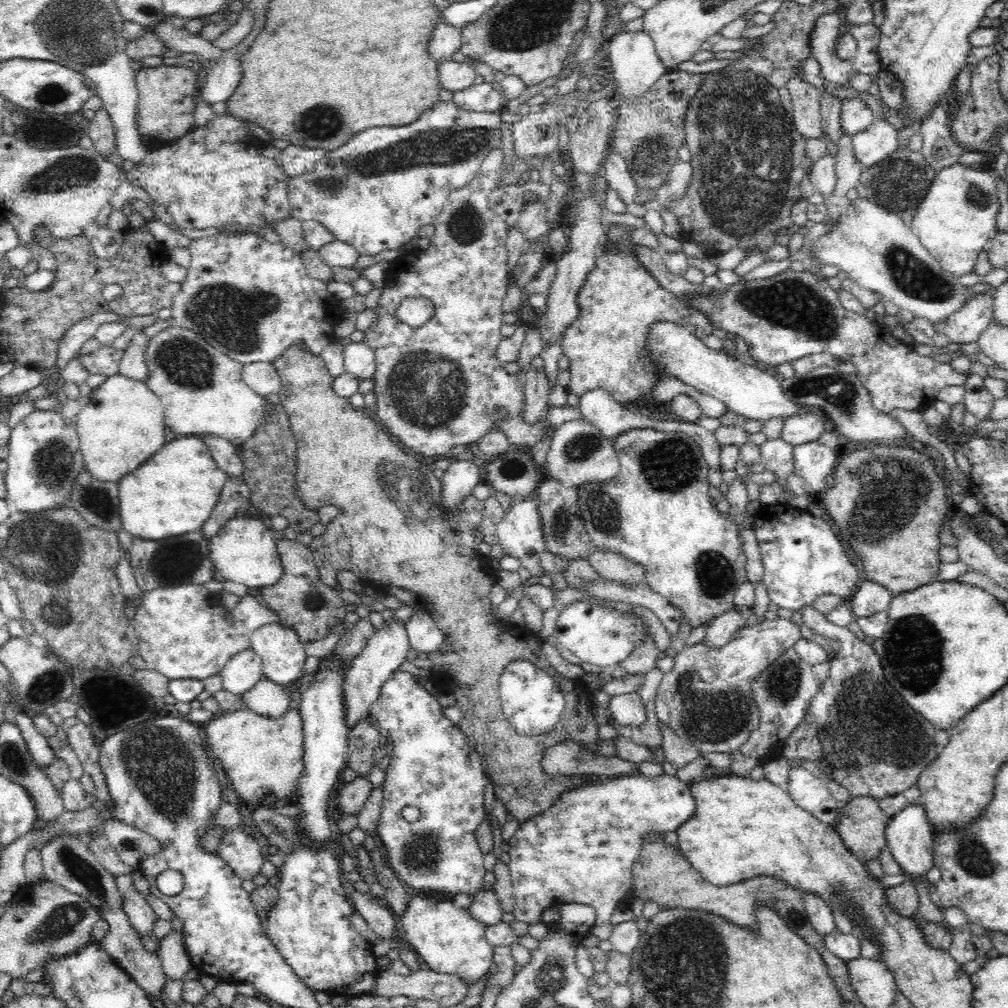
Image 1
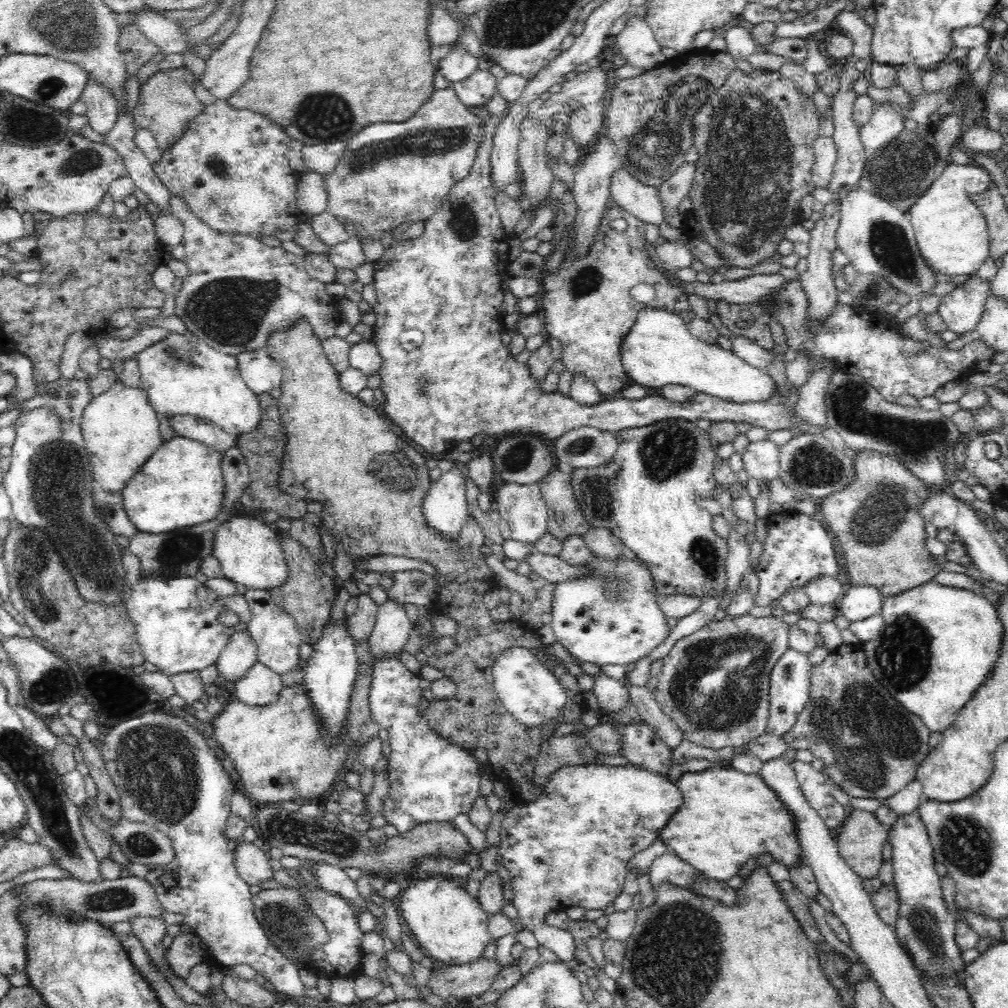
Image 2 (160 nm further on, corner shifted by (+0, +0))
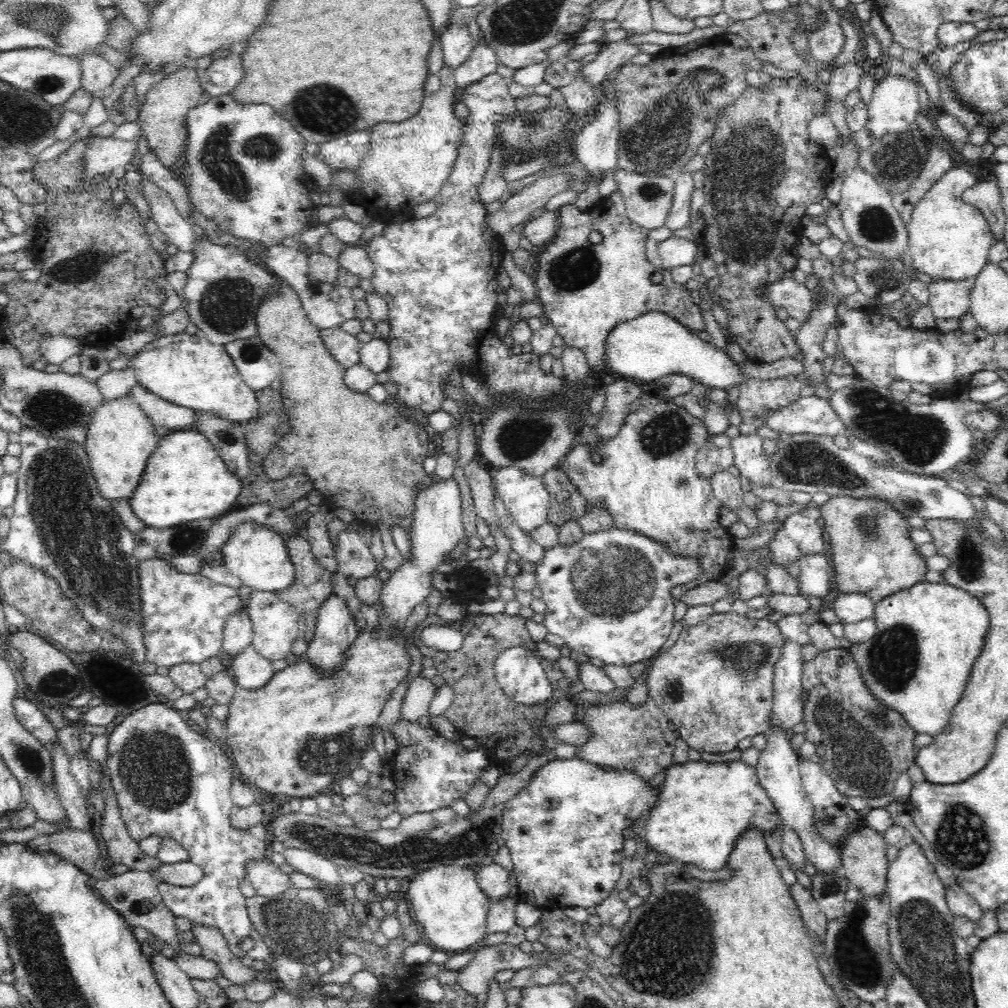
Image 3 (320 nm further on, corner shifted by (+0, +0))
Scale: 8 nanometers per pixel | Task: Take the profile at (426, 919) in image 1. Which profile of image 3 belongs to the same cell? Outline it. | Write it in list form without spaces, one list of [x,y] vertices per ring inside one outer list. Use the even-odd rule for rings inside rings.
[[[434,865],[415,874],[406,888],[410,914],[419,923],[423,934],[435,949],[456,954],[476,948],[478,941],[487,935],[487,914],[490,899],[476,881],[476,867]]]

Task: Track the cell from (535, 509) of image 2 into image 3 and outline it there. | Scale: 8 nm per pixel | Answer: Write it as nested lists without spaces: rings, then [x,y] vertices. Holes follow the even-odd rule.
[[[507,464],[489,468],[489,473],[500,500],[522,531],[532,533],[548,521],[550,493],[542,477],[534,477]]]

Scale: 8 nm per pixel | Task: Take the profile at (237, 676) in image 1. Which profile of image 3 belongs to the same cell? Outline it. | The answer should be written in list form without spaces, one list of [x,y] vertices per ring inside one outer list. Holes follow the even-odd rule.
[[[241,585],[236,589],[238,597],[242,599],[242,608],[228,618],[224,626],[224,638],[221,645],[222,652],[229,654],[230,658],[236,656],[240,651],[252,644],[253,625],[248,614],[249,601],[253,589]]]

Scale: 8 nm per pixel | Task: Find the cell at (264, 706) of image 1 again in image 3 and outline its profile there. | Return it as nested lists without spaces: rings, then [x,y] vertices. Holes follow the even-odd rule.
[[[252,644],[230,659],[229,673],[233,675],[236,684],[245,690],[264,688],[275,673],[272,663],[260,655]]]

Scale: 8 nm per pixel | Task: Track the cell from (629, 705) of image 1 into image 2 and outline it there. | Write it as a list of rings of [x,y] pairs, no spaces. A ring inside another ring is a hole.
[[[603,672],[593,677],[593,693],[598,698],[601,712],[616,713],[630,705],[630,695],[620,680],[611,678]]]

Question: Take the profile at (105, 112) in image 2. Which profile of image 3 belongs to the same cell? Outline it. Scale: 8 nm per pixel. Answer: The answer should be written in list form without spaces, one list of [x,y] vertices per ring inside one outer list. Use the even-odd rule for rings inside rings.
[[[86,51],[80,58],[82,79],[81,87],[94,98],[108,97],[110,86],[119,75],[118,68],[114,67],[103,55],[94,51]]]

